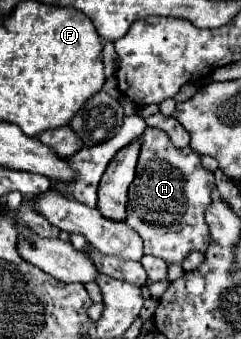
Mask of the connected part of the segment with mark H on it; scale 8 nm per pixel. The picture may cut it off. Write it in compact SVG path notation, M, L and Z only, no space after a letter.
M146 128L142 134L140 158L136 166L136 178L130 184L128 192L128 216L126 224L136 230L144 240L144 254L152 254L162 258L164 262L182 262L188 252L198 250L204 252L208 246L208 228L204 220L206 206L212 202L210 192L214 190L214 174L200 164L200 154L190 146L178 150L162 130Z

